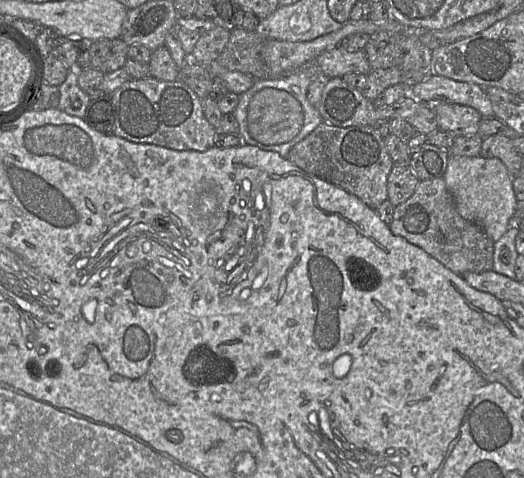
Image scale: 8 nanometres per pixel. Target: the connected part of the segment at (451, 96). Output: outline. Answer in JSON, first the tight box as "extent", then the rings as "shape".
{"extent":[409,75,493,118],"shape":[[[432,75],[409,88],[409,94],[423,103],[451,102],[472,107],[483,118],[493,116],[492,104],[485,93],[485,88],[474,83]]]}

